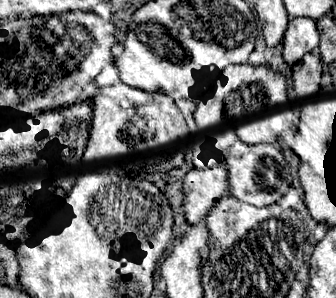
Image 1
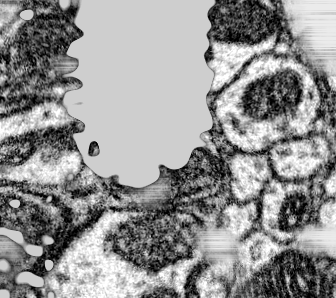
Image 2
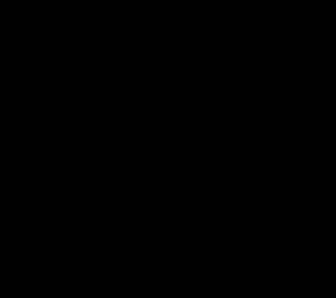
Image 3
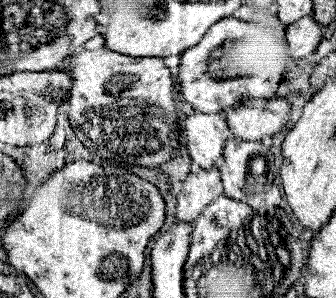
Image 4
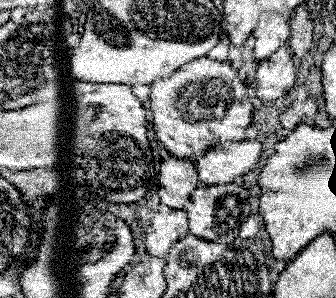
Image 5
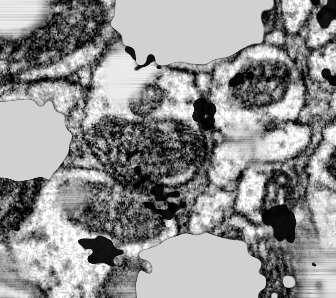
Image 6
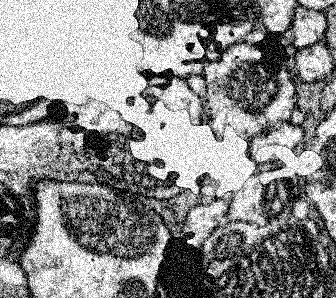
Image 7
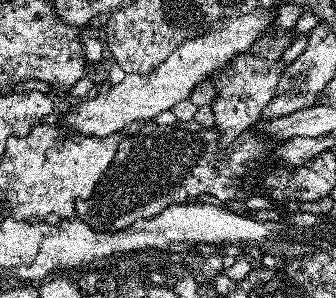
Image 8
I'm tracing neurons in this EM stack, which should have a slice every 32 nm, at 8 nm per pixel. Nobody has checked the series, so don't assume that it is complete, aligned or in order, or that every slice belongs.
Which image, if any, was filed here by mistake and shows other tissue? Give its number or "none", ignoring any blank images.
8

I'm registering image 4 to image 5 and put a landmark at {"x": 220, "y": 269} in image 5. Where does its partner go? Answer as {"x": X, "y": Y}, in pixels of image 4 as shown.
{"x": 245, "y": 233}

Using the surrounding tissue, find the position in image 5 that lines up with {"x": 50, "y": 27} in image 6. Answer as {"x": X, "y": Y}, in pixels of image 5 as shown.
{"x": 28, "y": 53}

